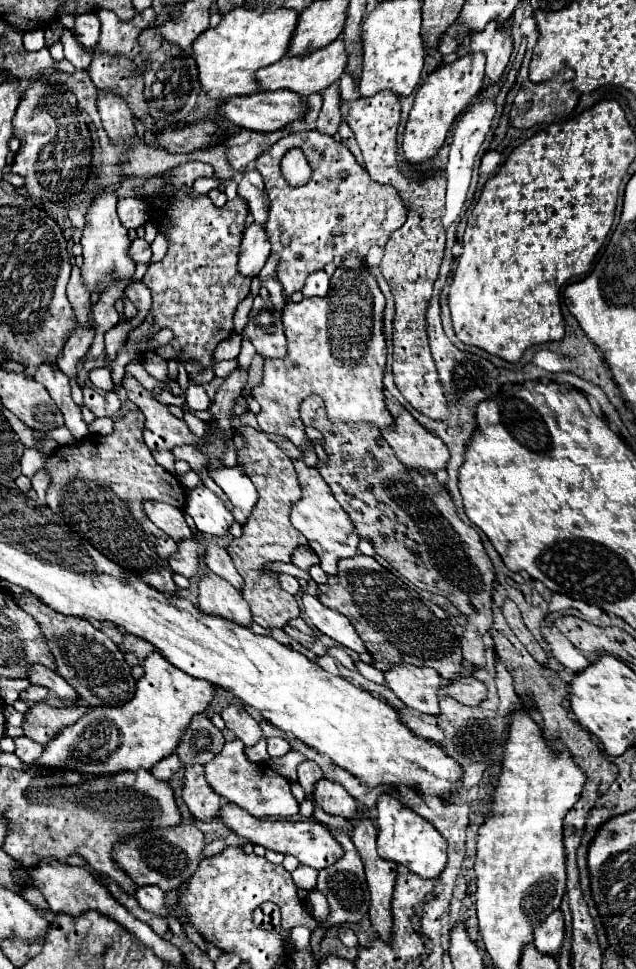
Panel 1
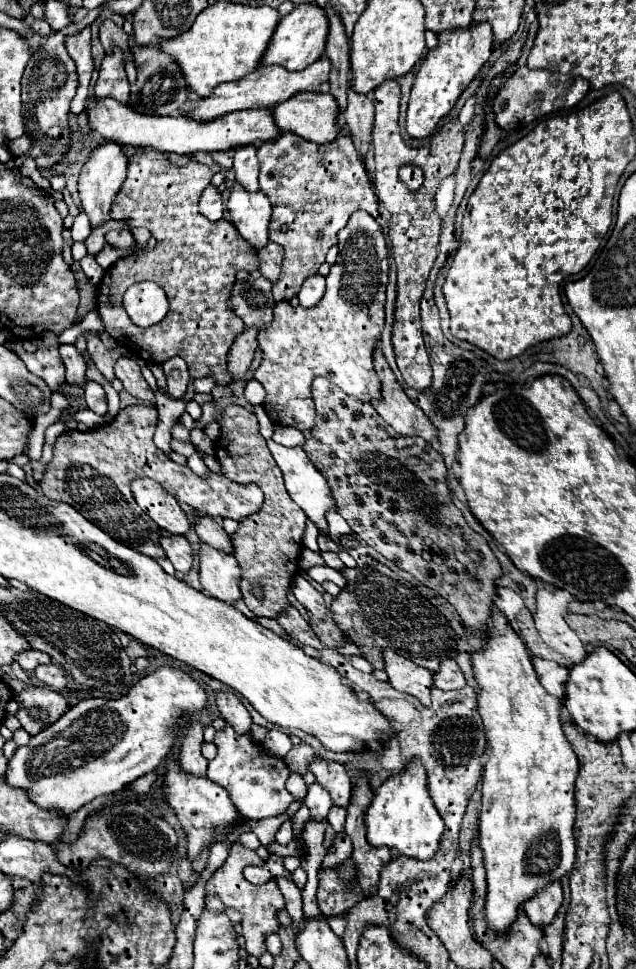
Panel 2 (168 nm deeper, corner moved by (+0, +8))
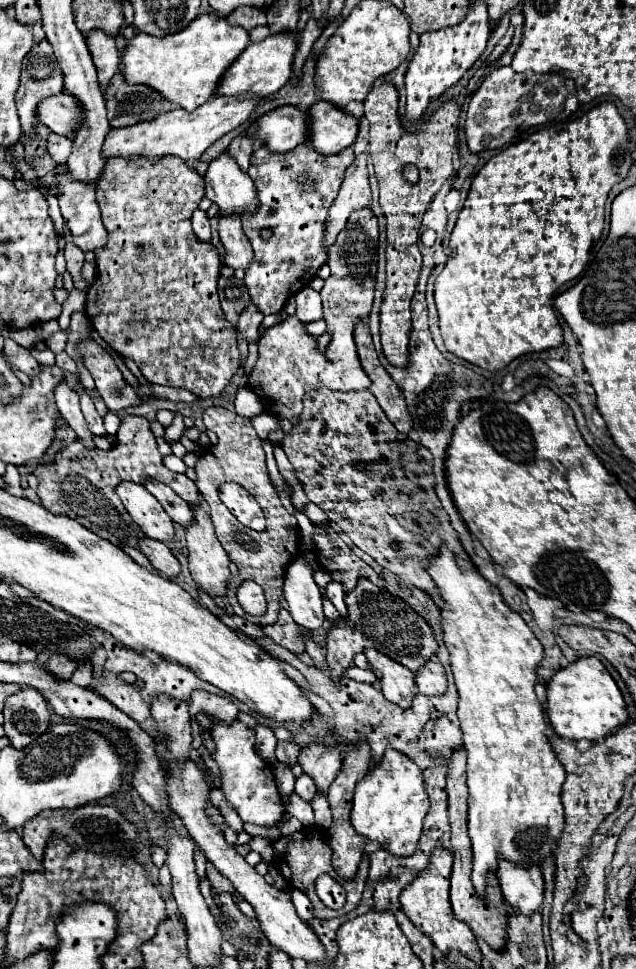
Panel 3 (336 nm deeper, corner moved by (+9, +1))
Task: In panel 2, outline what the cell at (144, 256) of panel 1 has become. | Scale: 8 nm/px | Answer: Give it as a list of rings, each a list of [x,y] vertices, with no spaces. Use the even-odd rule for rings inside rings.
[[[110,230],[110,232],[106,232],[104,238],[106,238],[106,244],[110,244],[114,248],[126,250],[126,248],[134,246],[134,238],[132,238],[130,230]]]

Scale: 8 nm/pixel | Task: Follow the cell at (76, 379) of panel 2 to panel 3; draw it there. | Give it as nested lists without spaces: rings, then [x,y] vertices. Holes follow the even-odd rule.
[[[63,379],[57,387],[55,387],[55,401],[57,401],[57,409],[61,411],[61,415],[65,417],[65,421],[75,429],[77,437],[85,441],[85,445],[95,447],[93,441],[91,441],[91,433],[87,429],[87,423],[85,423],[85,417],[79,409],[79,393],[73,391],[67,381]]]

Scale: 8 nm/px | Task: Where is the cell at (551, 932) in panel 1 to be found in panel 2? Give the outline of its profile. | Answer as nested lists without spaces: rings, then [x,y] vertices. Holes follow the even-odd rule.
[[[552,882],[546,890],[540,890],[538,894],[534,894],[534,898],[530,898],[530,902],[526,902],[524,910],[536,926],[542,926],[542,924],[550,924],[554,920],[560,904],[562,904],[560,882]]]

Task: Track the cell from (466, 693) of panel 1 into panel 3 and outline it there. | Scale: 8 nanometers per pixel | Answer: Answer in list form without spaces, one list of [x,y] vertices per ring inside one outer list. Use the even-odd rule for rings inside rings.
[[[429,661],[425,663],[417,675],[415,675],[415,683],[419,693],[423,695],[441,695],[447,689],[447,677],[445,677],[445,669],[439,661]]]

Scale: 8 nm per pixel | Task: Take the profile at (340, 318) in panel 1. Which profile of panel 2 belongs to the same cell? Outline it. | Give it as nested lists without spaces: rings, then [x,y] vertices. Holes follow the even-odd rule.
[[[354,212],[350,216],[348,226],[344,226],[338,234],[338,260],[330,268],[328,274],[328,288],[324,298],[314,308],[302,308],[302,306],[290,306],[288,302],[276,302],[274,304],[274,318],[266,330],[260,330],[258,344],[262,348],[262,364],[254,372],[254,378],[264,386],[266,390],[266,402],[264,410],[270,416],[272,422],[292,426],[304,432],[311,430],[315,425],[315,406],[310,396],[310,384],[316,376],[330,378],[334,384],[338,384],[348,396],[360,398],[364,402],[370,402],[372,398],[380,398],[380,378],[374,372],[372,366],[372,352],[380,340],[380,332],[384,326],[384,292],[388,284],[388,246],[382,234],[382,226],[376,218],[372,218],[366,212]]]

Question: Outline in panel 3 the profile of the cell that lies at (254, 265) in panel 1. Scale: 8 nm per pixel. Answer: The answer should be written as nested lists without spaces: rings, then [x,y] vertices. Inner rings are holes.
[[[221,153],[205,173],[205,197],[211,199],[223,217],[253,217],[257,213],[257,191],[247,173]]]

